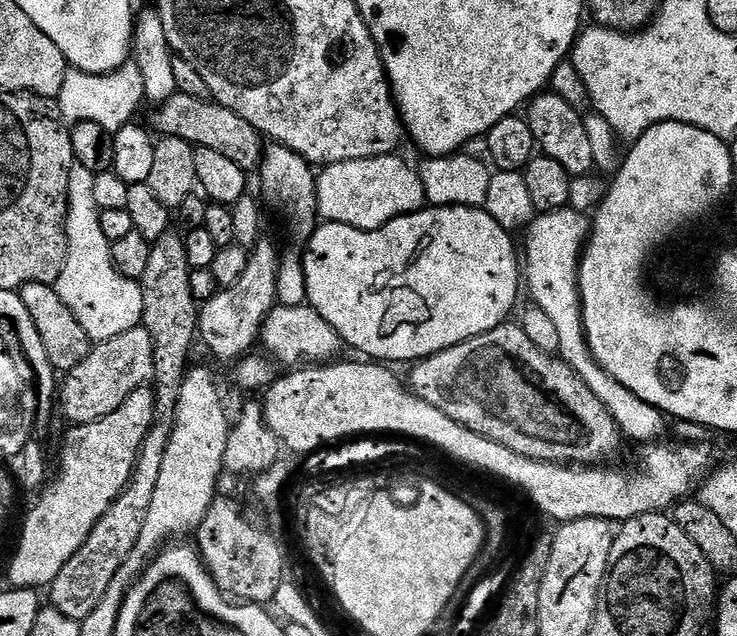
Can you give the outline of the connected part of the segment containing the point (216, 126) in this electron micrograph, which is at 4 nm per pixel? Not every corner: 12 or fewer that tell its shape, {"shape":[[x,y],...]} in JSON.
{"shape":[[176,91],[150,128],[255,173],[265,137],[213,99]]}

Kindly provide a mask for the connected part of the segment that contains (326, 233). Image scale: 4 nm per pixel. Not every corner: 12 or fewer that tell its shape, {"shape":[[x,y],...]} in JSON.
{"shape":[[484,208],[321,223],[307,303],[376,362],[505,323],[513,233]]}

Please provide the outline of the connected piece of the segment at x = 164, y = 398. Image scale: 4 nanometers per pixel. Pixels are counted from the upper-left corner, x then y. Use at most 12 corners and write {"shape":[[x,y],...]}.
{"shape":[[184,236],[138,281],[156,418],[128,485],[50,585],[84,620],[138,546],[174,430],[199,305]]}

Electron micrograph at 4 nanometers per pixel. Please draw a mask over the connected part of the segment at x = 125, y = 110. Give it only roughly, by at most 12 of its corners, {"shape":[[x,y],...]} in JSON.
{"shape":[[129,62],[99,76],[69,70],[58,103],[73,125],[115,134],[145,103]]}

